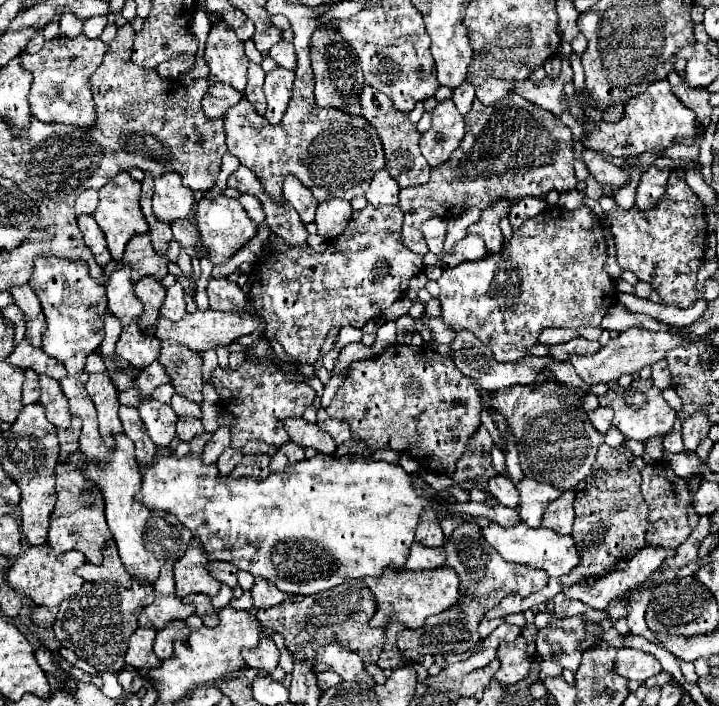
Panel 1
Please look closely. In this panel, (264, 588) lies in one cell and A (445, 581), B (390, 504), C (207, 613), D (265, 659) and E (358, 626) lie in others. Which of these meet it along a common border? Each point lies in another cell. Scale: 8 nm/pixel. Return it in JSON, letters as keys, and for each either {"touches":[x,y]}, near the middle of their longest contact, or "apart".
{"A":"apart","B":{"touches":[273,583]},"C":"apart","D":"apart","E":{"touches":[274,605]}}

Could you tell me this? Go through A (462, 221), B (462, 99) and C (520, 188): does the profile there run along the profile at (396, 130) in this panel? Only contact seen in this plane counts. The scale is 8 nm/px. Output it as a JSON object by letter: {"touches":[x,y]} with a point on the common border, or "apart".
{"A":"apart","B":"apart","C":{"touches":[419,184]}}

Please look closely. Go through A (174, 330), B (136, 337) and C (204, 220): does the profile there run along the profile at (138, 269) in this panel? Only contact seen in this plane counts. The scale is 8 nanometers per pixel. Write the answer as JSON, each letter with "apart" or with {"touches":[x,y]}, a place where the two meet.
{"A":"apart","B":"apart","C":"apart"}

